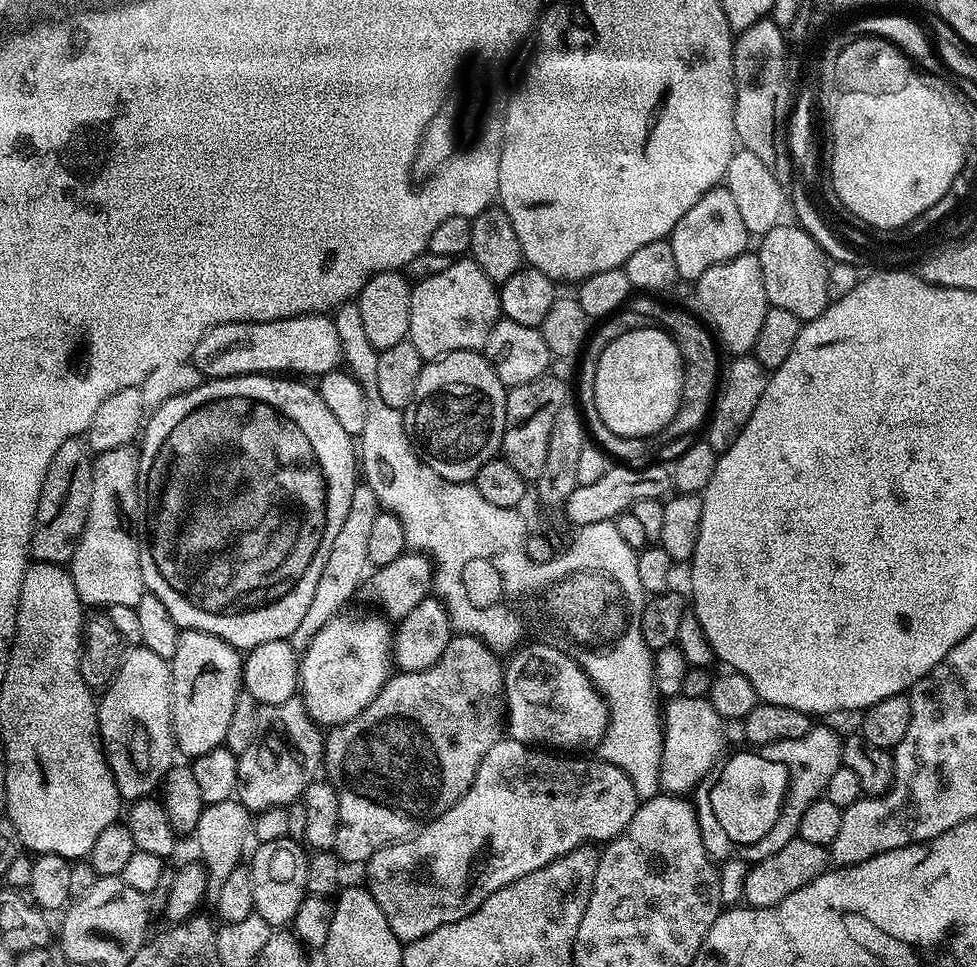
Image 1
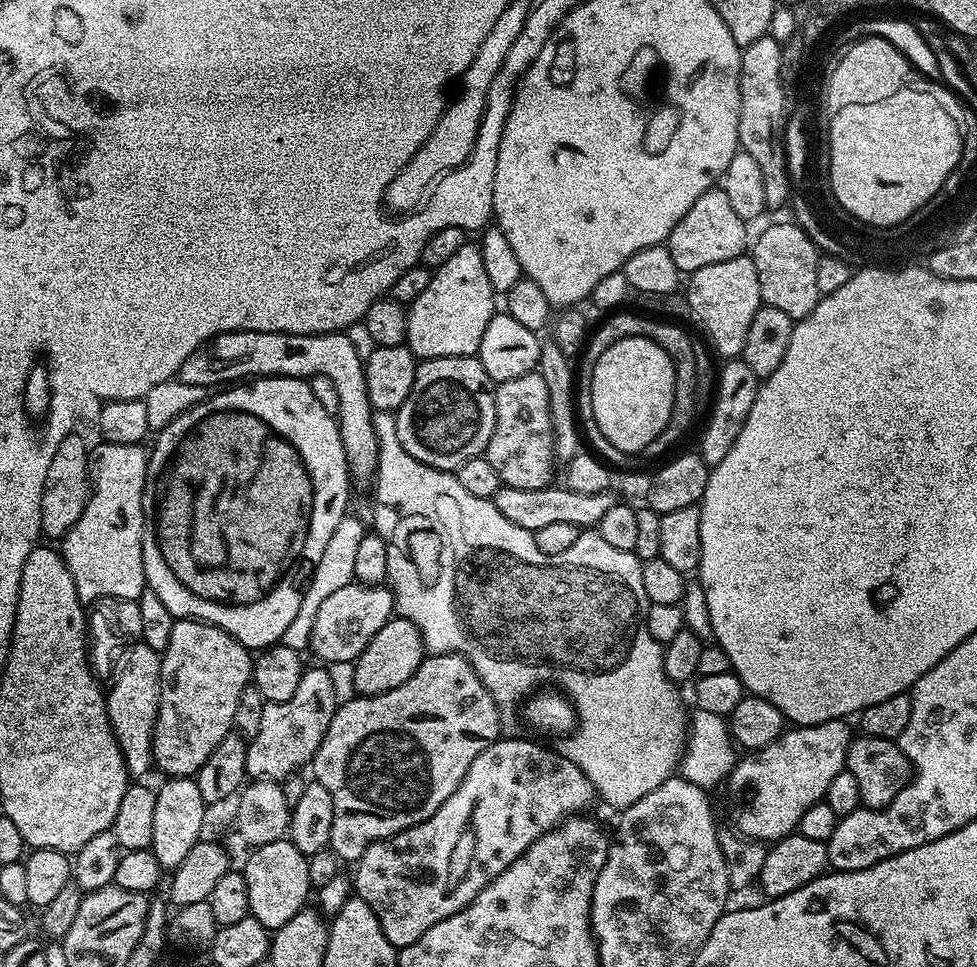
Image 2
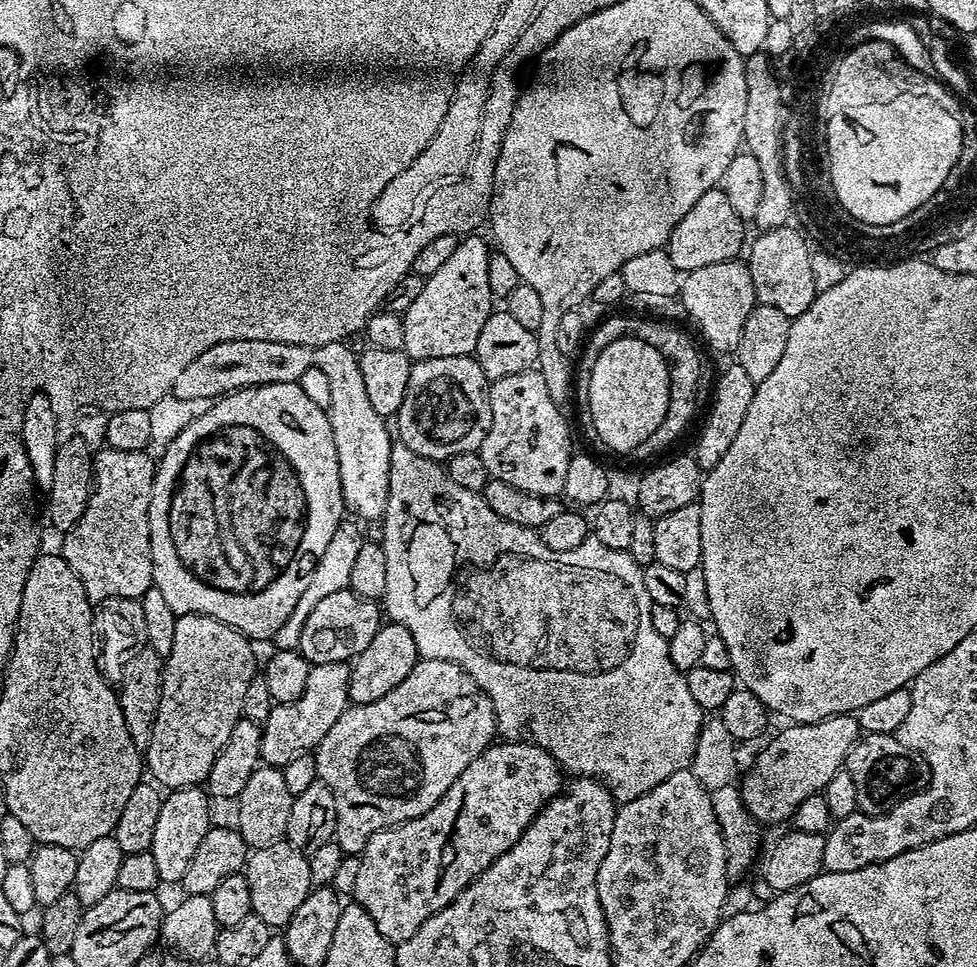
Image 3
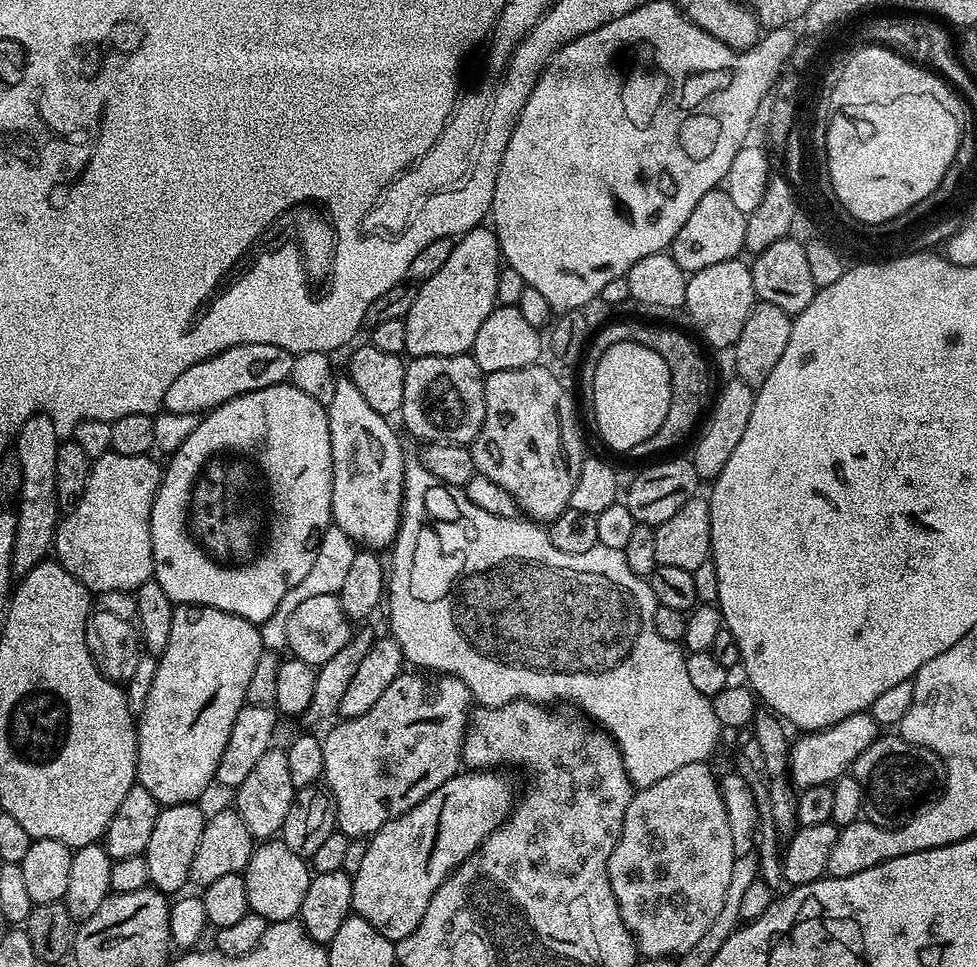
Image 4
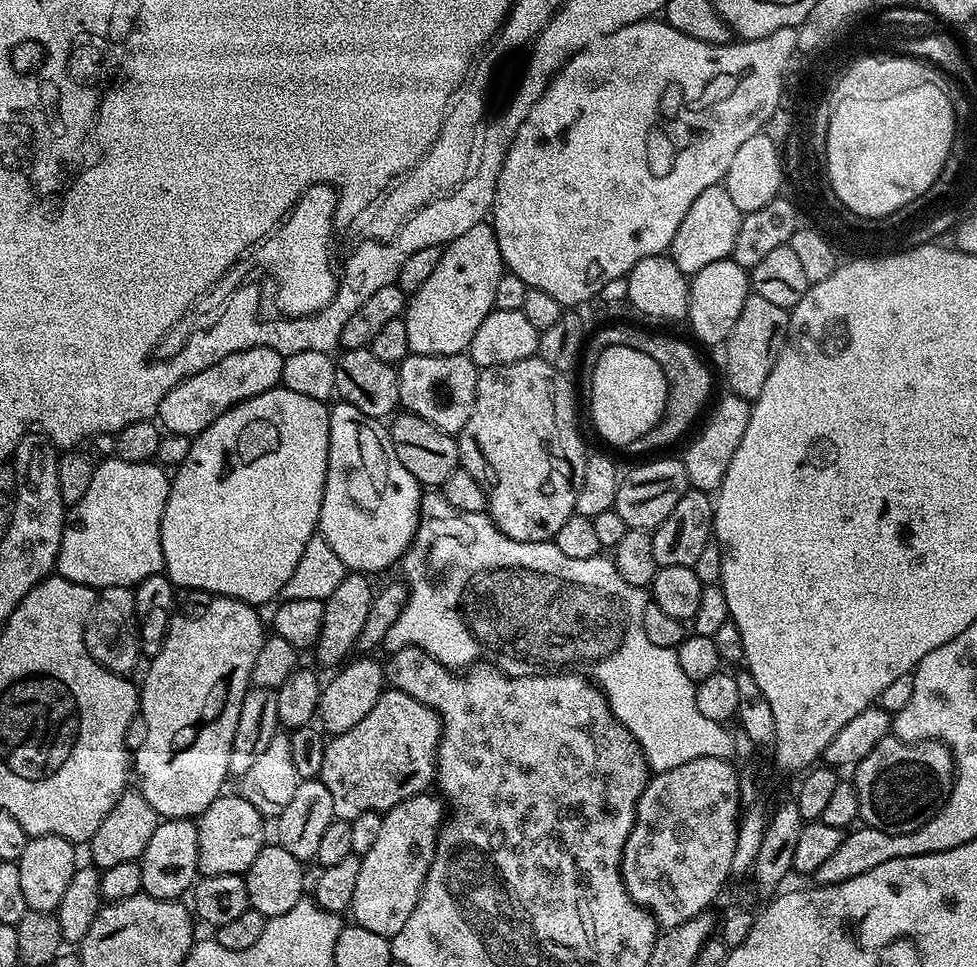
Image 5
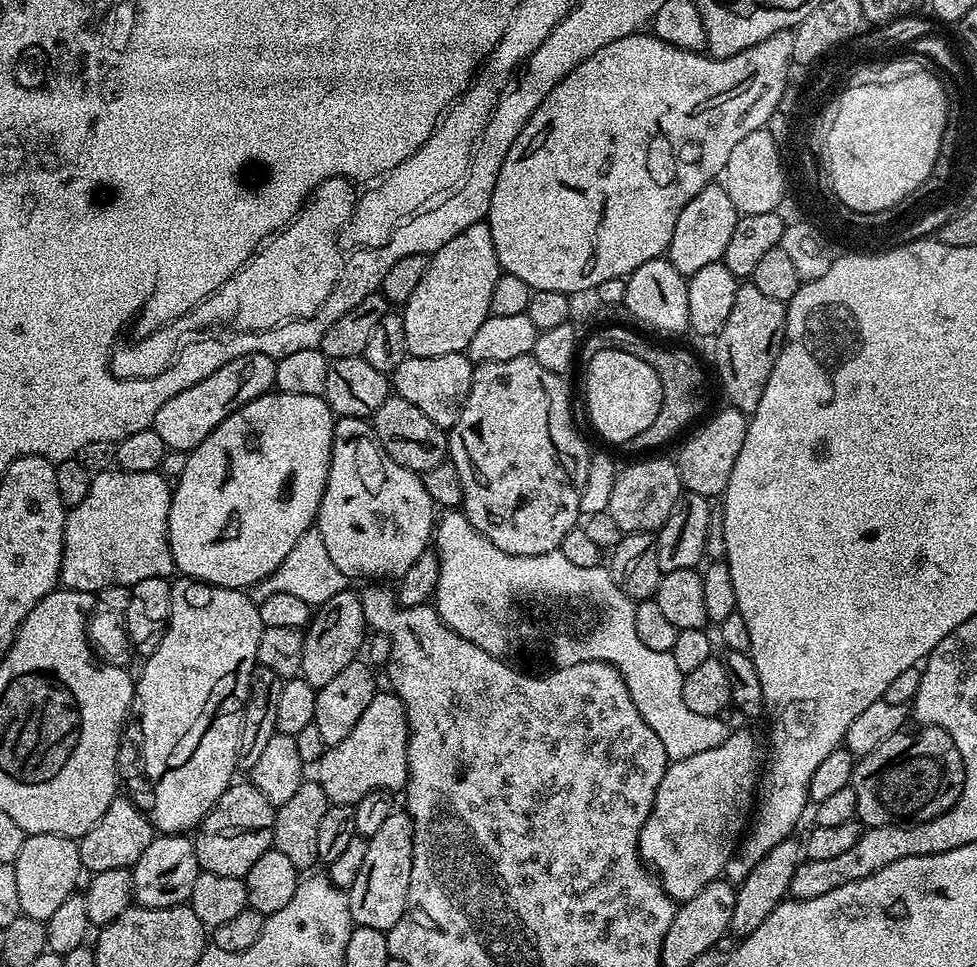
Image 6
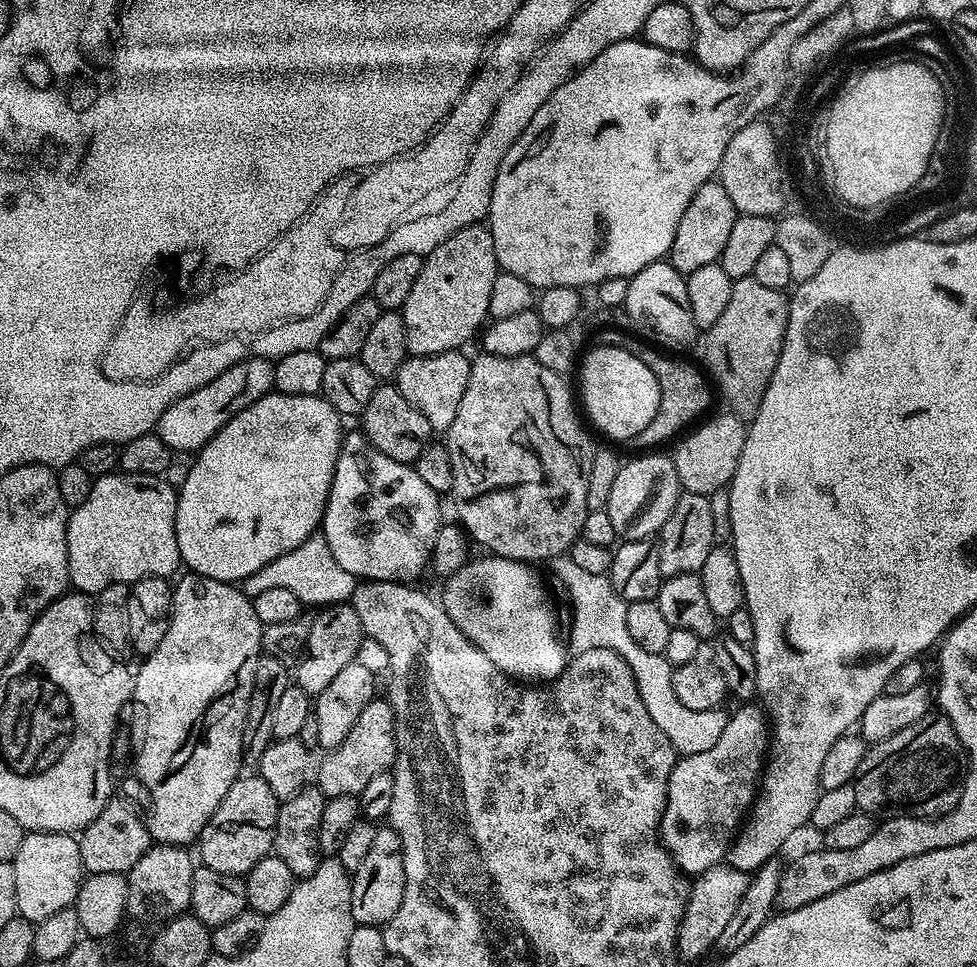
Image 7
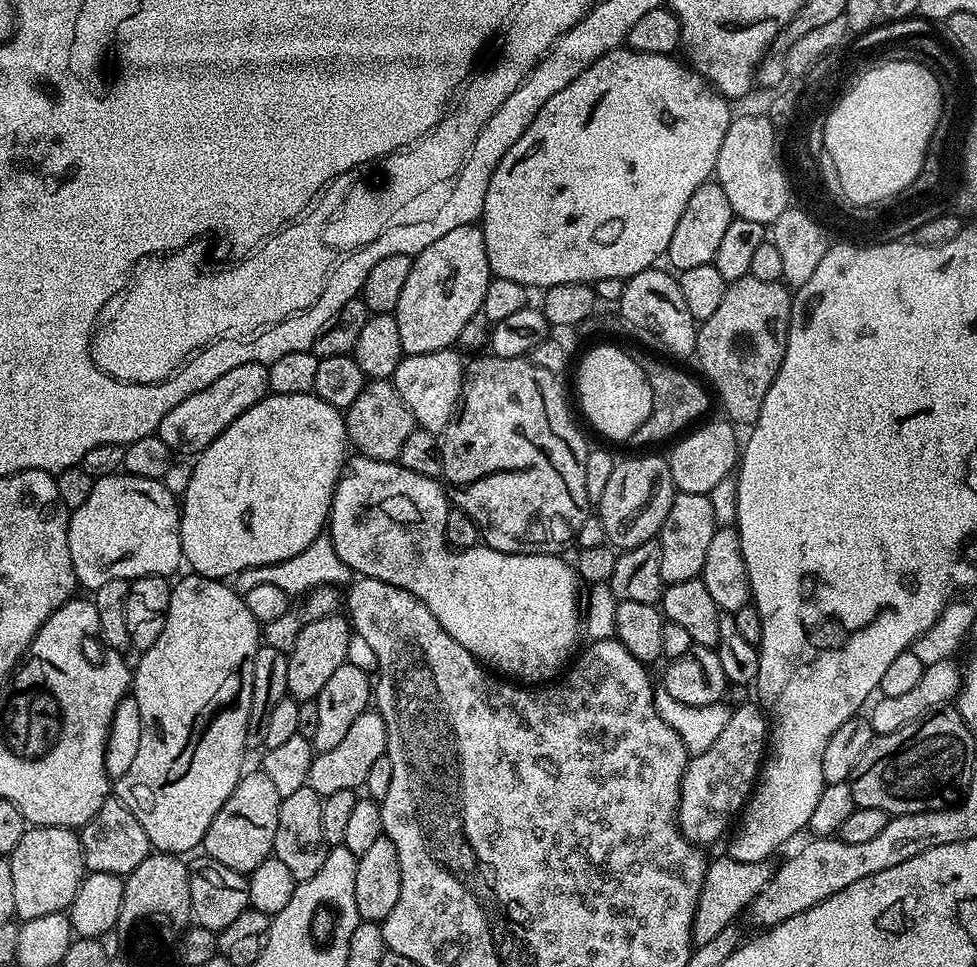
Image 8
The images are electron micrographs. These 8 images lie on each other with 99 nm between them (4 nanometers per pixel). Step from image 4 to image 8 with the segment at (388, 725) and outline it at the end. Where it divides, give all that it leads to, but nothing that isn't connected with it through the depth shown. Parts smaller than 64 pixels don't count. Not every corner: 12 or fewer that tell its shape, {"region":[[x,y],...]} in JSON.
{"region":[[379,712],[358,714],[316,752],[307,787],[325,798],[364,788],[388,750]]}

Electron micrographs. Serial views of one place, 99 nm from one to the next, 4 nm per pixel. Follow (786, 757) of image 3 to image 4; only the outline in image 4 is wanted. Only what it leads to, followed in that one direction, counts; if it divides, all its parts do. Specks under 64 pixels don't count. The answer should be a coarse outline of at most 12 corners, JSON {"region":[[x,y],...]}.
{"region":[[868,712],[790,748],[790,780],[832,784],[878,739]]}

